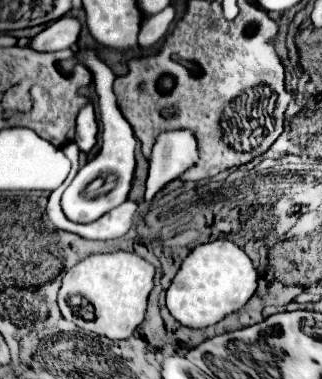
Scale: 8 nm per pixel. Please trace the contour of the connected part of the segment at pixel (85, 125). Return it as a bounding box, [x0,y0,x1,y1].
[75,102,99,152]

